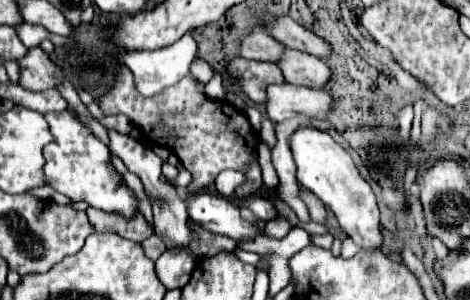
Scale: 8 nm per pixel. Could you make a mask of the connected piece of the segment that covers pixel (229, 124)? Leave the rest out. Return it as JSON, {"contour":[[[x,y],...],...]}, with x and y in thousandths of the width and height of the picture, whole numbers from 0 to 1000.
{"contour":[[[257,230],[245,263],[245,290],[215,323],[211,350],[223,383],[270,383],[279,410],[300,423],[300,437],[326,483],[360,490],[381,523],[389,557],[411,577],[406,637],[423,637],[440,610],[457,603],[457,590],[474,563],[523,573],[523,603],[502,633],[502,657],[521,663],[555,637],[560,607],[547,540],[547,443],[534,437],[534,417],[517,370],[483,337],[449,337],[428,317],[415,297],[415,257],[402,250],[377,283],[364,283],[360,297],[347,297],[326,323],[300,323],[291,310],[291,290],[283,283],[283,243],[274,243],[274,230]]]}

